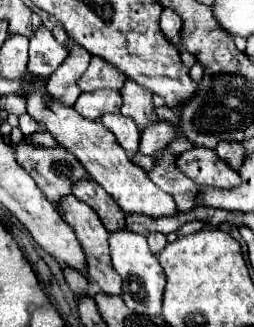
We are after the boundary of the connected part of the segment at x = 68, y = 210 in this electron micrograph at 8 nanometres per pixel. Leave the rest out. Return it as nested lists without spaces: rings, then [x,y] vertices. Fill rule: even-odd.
[[[68,195],[68,197],[62,197],[58,203],[54,203],[54,207],[58,209],[58,213],[62,213],[64,219],[68,219],[68,223],[72,225],[84,253],[86,253],[86,279],[88,283],[92,285],[98,285],[100,291],[108,293],[108,295],[120,295],[120,275],[112,269],[112,263],[110,263],[110,253],[108,253],[108,231],[106,227],[102,225],[100,217],[96,215],[94,209],[90,209],[86,203],[80,203],[74,195]]]

